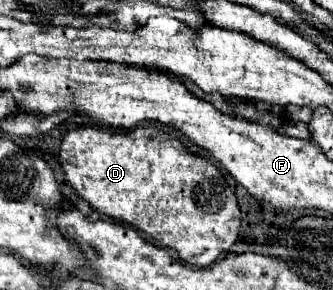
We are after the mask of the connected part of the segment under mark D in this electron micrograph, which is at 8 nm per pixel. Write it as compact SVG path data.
M136 126L132 130L76 128L62 136L60 166L68 184L100 214L122 220L148 234L164 248L172 248L192 266L208 266L222 258L236 242L240 228L240 208L234 190L226 184L220 170L206 158L190 154L182 142L156 126Z

